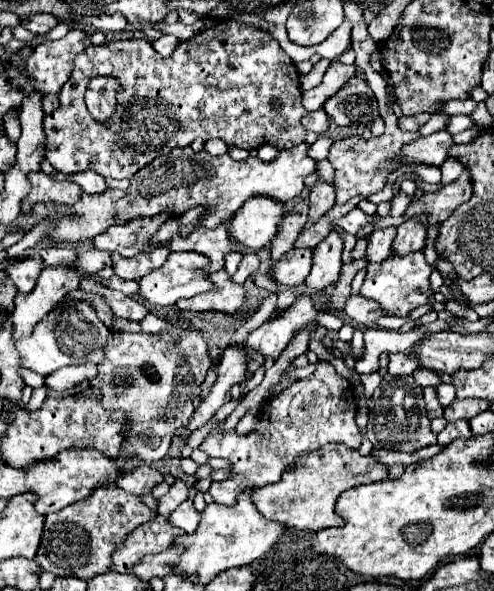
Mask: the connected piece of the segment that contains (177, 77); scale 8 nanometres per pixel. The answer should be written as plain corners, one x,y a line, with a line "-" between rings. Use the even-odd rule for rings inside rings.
214,20
208,30
194,36
190,42
178,44
176,52
168,58
158,56
152,44
142,38
88,46
84,52
80,52
80,56
76,56
74,72
60,90
58,110
44,116
48,162
62,174
96,170
106,178
130,178
142,166
146,166
146,150
150,150
152,156
165,156
175,147
190,146
194,138
220,138
228,146
238,146
244,150
256,150
260,144
272,144
280,150
288,150
300,144
306,134
306,130
300,126
300,118
306,114
300,96
298,70
280,44
254,26
236,26
230,20
-
96,76
112,76
122,86
116,112
104,124
92,120
84,104
86,86

